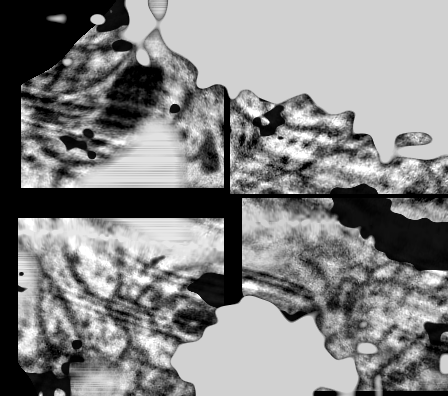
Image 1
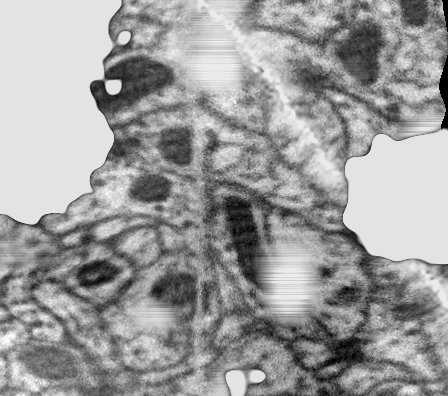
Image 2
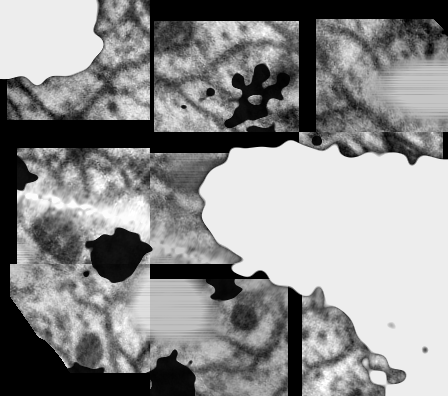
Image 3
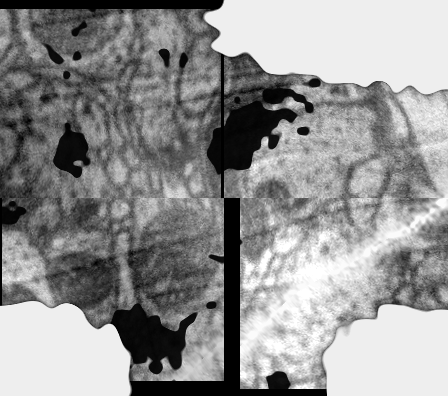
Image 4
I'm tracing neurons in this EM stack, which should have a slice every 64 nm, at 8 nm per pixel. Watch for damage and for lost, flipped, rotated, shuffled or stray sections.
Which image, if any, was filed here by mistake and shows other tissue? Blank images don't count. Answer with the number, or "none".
4

